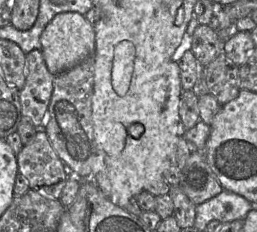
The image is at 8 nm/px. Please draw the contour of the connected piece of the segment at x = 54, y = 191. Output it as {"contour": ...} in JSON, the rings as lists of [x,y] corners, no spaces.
{"contour":[[[44,129],[23,145],[17,154],[18,172],[27,179],[30,189],[60,200],[70,172],[56,154]]]}

